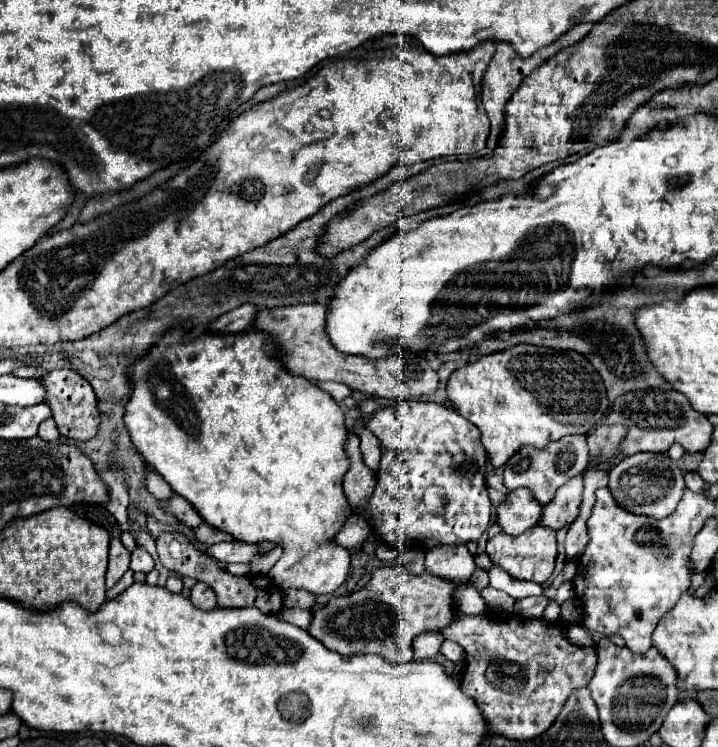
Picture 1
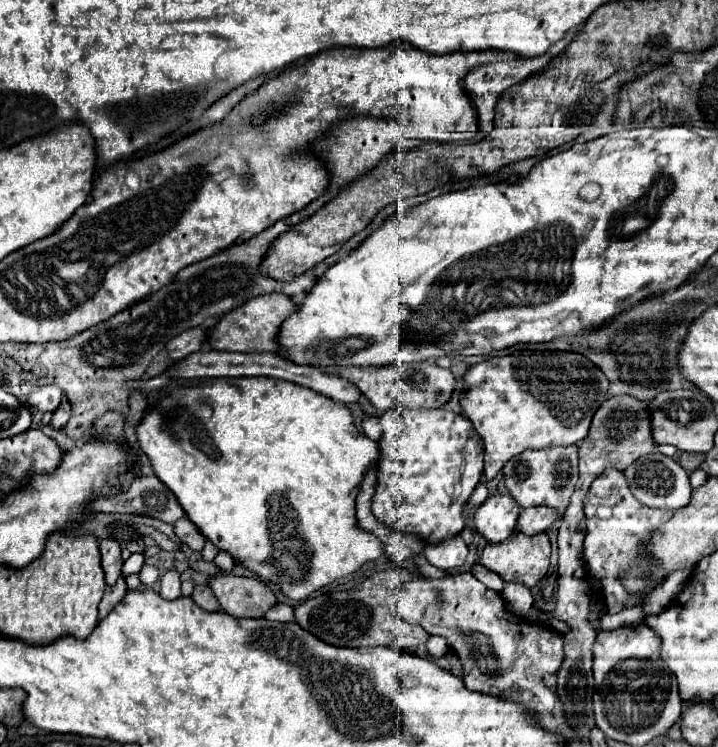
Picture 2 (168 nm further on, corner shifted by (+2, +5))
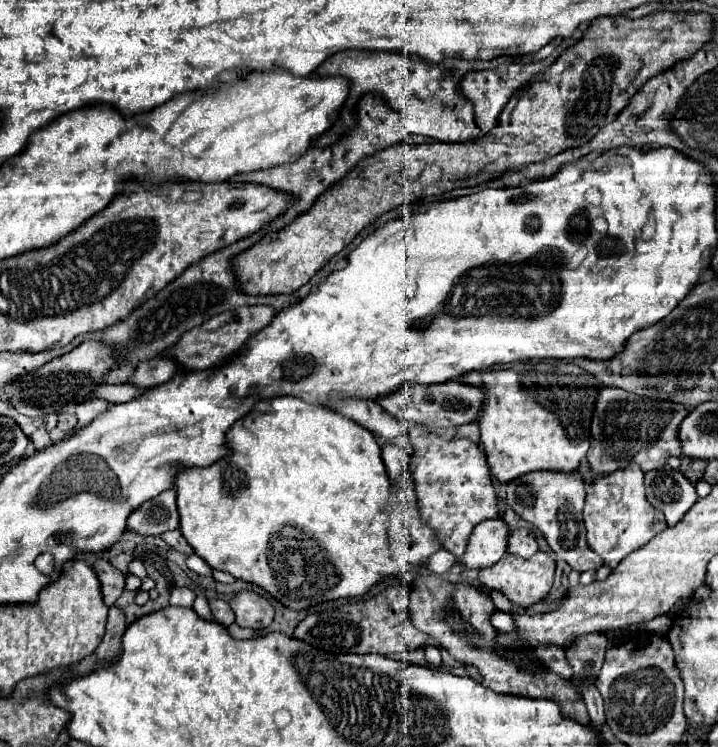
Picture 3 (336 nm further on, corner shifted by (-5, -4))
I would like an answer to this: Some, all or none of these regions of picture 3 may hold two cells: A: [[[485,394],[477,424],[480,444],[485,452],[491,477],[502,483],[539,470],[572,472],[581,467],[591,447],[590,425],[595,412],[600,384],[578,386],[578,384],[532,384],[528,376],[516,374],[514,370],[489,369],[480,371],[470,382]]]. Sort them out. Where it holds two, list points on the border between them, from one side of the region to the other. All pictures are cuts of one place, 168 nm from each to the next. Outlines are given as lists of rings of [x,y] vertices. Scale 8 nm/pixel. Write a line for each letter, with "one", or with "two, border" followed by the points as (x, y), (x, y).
A: one

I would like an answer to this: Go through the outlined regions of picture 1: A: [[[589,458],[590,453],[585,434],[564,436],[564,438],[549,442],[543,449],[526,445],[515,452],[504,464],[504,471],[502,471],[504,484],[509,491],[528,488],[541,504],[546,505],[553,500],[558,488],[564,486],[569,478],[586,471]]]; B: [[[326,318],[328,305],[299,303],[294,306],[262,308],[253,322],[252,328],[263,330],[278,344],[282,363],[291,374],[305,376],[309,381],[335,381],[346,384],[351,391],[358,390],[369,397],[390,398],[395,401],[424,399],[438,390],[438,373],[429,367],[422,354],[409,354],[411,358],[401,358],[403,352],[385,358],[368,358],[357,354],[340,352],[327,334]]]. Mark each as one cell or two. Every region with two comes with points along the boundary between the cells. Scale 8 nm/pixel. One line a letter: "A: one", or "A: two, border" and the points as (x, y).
A: one
B: one

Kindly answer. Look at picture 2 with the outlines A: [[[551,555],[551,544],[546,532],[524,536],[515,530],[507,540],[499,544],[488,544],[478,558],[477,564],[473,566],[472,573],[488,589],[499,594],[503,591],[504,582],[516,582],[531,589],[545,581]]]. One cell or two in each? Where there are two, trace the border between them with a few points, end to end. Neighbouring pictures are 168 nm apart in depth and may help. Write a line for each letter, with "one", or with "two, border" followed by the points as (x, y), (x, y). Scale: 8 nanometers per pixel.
A: two, border (477, 564), (495, 572), (504, 581)

